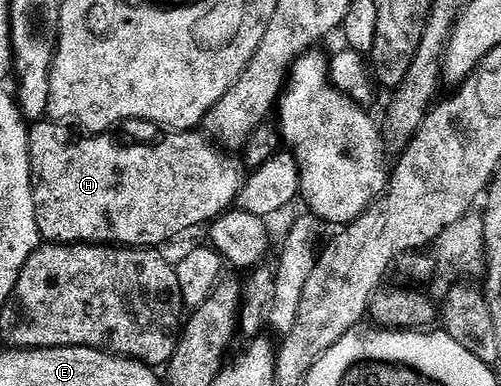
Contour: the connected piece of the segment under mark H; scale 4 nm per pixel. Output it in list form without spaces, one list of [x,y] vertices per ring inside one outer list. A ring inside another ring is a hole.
[[[37,120],[29,126],[35,220],[42,239],[49,244],[161,248],[164,242],[224,214],[245,186],[247,170],[242,159],[232,158],[232,153],[197,134],[201,132],[173,132],[158,146],[120,146],[109,138],[113,136],[76,138],[67,127],[52,120]]]

